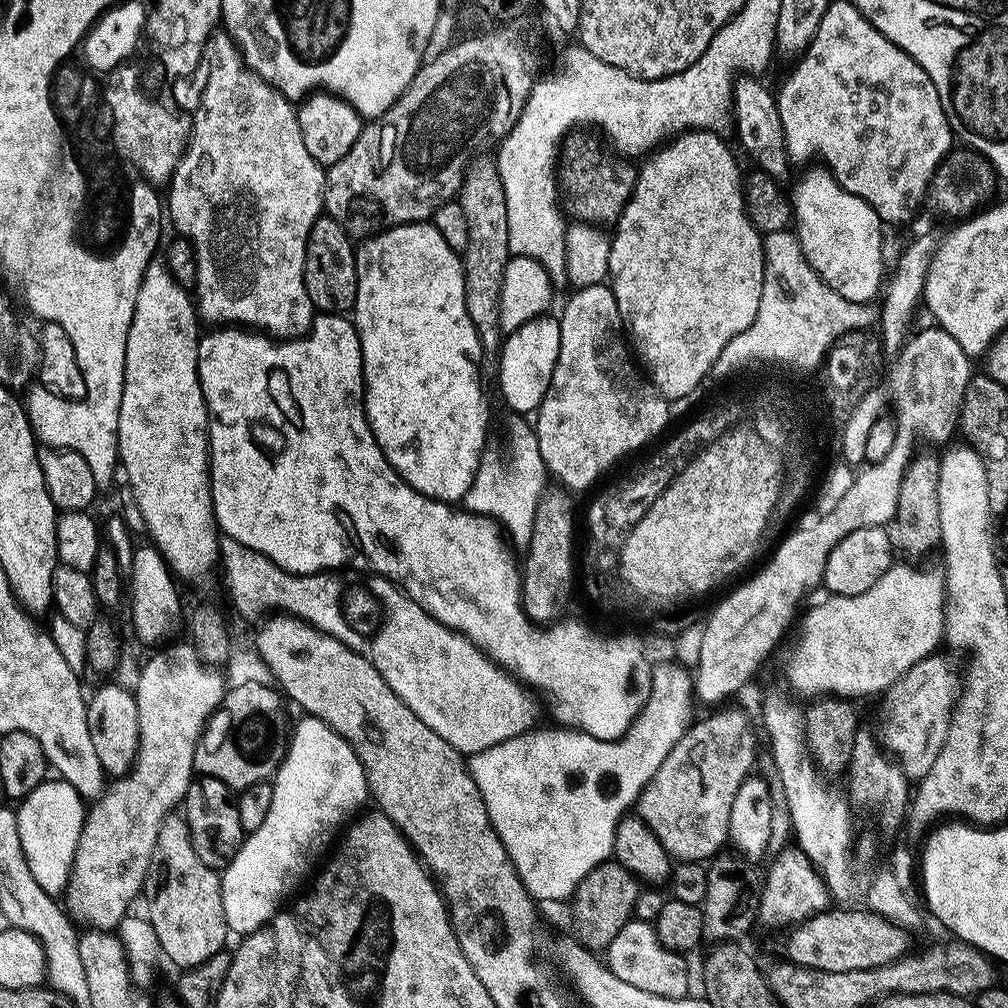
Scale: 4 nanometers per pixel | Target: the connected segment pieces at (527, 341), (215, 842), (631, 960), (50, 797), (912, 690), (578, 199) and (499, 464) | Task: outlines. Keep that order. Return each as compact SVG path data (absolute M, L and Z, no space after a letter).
M541 318L530 322L522 326L522 330L511 333L505 339L504 347L498 356L500 392L516 414L539 413L542 402L550 390L554 366L558 366L558 354L561 350L562 330L560 321L556 318Z
M211 778L197 779L190 786L182 805L182 815L188 821L194 850L198 850L198 858L202 858L206 866L217 870L227 868L245 842L246 833L242 830L242 814L238 814L237 799L237 793Z
M640 918L633 919L626 930L614 938L606 953L607 967L611 968L615 976L622 978L622 982L630 982L630 986L638 986L638 990L646 990L646 994L660 996L665 1002L680 1002L689 995L688 987L692 984L692 976L688 973L688 964L684 960L687 959L681 953L666 950L655 927L651 923L643 924Z
M59 778L46 782L34 794L19 805L22 850L26 850L26 862L46 894L57 898L67 893L68 880L72 877L72 863L76 861L78 842L82 838L86 802L70 786Z
M940 654L927 656L908 675L883 693L884 709L880 712L879 739L894 757L909 781L919 782L934 767L946 744L952 715L957 706L958 684L952 681L952 668Z
M573 135L563 145L562 159L558 164L558 187L562 193L562 204L573 221L595 226L615 226L626 210L636 189L637 169L631 168L624 158L607 160L596 140Z
M516 418L508 428L508 457L503 460L498 453L489 451L474 478L474 486L462 501L467 511L476 516L488 516L503 525L511 543L520 550L527 549L532 542L540 499L550 484L548 467L538 446L536 429L524 420L527 419Z

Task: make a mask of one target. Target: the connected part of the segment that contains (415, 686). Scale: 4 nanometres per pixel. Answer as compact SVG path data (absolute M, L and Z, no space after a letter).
M373 575L371 579L367 581L366 587L380 599L380 605L384 607L384 625L370 640L372 665L380 671L382 678L386 678L390 690L394 690L394 694L398 694L398 698L402 698L402 702L406 702L406 706L410 706L410 710L414 710L414 714L418 714L418 718L422 718L422 722L434 730L434 734L446 738L446 742L450 742L450 746L454 746L454 750L458 750L465 758L471 758L502 742L524 736L537 727L533 693L515 676L509 676L465 636L442 626L442 622L422 610L418 602L411 600L391 580L378 575Z

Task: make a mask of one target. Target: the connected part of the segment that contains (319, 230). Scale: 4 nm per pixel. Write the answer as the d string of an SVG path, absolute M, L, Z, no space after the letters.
M322 216L315 223L307 243L306 278L311 302L323 315L347 315L356 306L358 272L356 248L348 230L329 216Z

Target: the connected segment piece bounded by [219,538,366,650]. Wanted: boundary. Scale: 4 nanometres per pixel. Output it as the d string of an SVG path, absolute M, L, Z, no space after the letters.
M227 538L220 540L219 559L222 564L224 560L224 580L232 591L232 600L242 611L256 616L259 612L279 610L313 624L319 632L332 636L348 648L360 650L363 649L363 644L365 647L365 637L359 636L344 617L346 588L345 585L340 585L339 575L320 572L316 576L291 576L289 572L284 572L274 562L270 562L270 558Z

